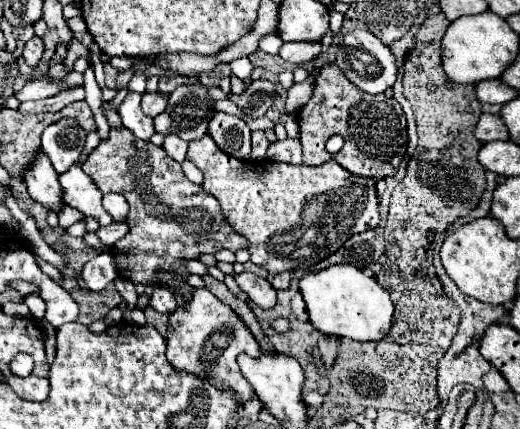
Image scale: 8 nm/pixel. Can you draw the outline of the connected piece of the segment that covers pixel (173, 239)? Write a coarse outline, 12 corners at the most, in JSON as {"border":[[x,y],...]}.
{"border":[[111,130],[83,172],[129,202],[123,280],[249,248],[163,148]]}

